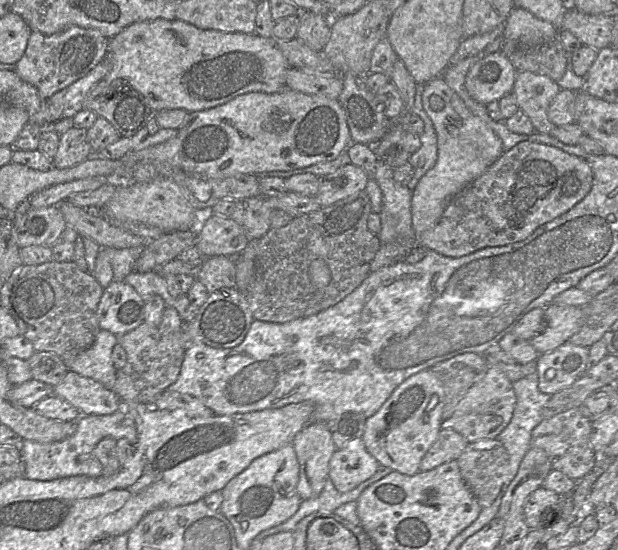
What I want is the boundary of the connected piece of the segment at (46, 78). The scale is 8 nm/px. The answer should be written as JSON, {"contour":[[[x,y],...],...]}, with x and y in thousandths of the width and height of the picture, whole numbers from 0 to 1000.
{"contour":[[[113,47],[108,53],[73,64],[52,56],[42,91],[26,115],[26,135],[53,155],[70,182],[110,158],[141,136],[175,96],[176,71],[157,53]]]}

